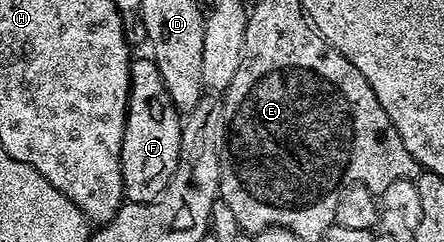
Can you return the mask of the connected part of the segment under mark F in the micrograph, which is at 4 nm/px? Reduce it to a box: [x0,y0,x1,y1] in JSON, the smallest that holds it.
[120,55,182,204]

